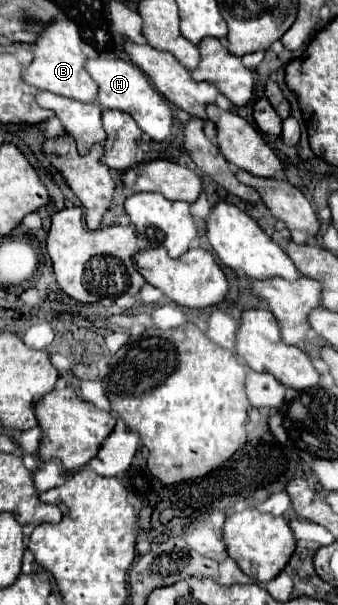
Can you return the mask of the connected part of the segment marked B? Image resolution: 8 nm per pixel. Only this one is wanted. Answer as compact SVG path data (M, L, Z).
M57 17L35 41L33 61L25 71L25 81L41 91L51 91L55 95L63 95L81 103L97 101L97 83L93 83L91 75L85 71L87 55L81 49L79 25L69 21L67 17Z

